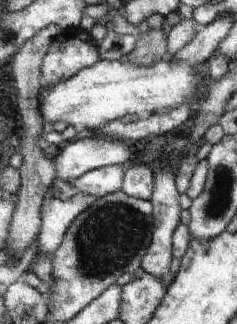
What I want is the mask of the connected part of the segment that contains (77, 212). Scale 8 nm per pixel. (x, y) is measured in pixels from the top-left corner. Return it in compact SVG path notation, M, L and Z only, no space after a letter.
M79 194L67 201L54 197L44 200L40 211L42 232L38 237L37 253L46 254L51 258L61 247L73 222L100 198L96 195Z

